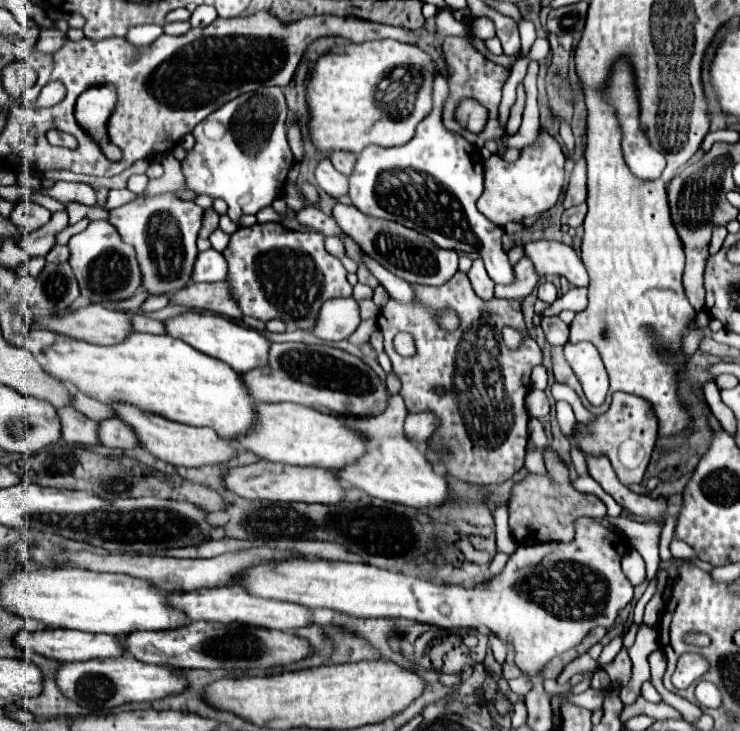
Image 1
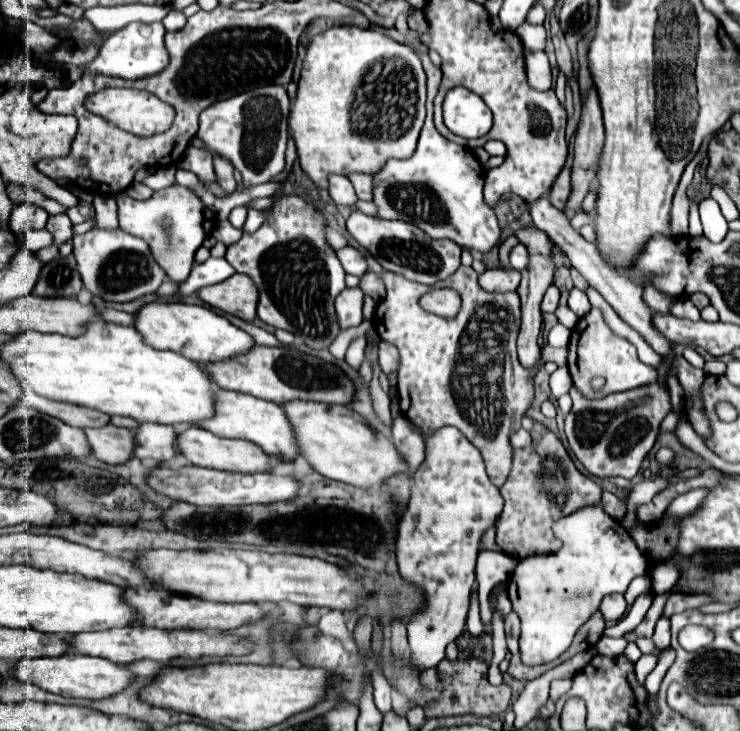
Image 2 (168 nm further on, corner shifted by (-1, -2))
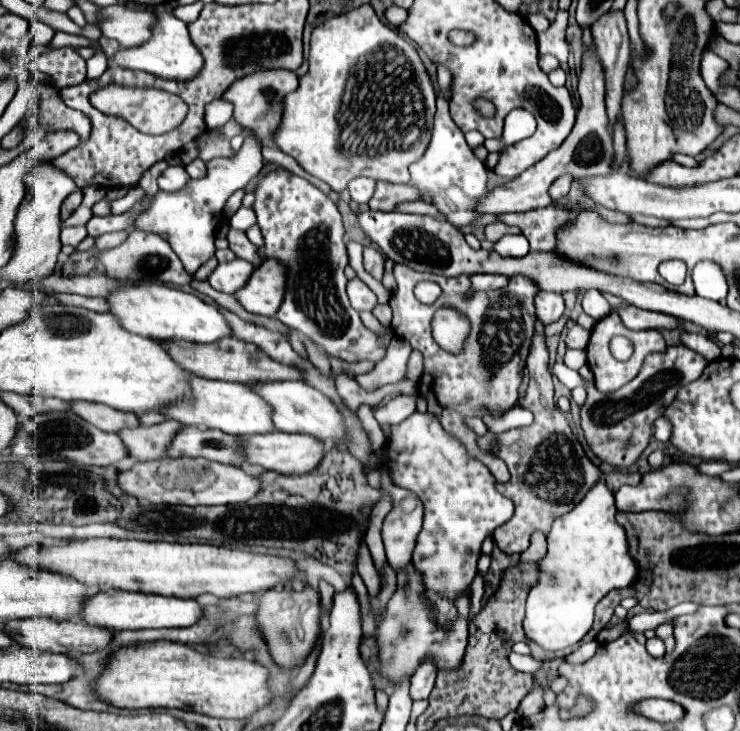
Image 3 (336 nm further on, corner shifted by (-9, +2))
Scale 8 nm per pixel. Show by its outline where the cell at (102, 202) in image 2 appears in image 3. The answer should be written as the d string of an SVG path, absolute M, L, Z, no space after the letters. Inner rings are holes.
M132 208L130 212L126 212L122 216L92 216L86 224L88 234L92 238L98 238L106 232L128 232L134 226L136 214L138 214L138 208Z

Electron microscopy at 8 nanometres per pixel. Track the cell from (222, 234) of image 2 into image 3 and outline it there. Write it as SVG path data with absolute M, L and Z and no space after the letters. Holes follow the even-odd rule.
M230 228L226 238L228 238L228 242L230 242L230 250L232 250L238 258L250 260L254 266L258 266L258 264L260 264L258 254L256 254L256 246L248 240L246 232L236 232L234 228Z

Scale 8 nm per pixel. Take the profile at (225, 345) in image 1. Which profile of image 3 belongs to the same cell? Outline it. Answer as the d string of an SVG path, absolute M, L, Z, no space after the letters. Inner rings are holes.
M142 284L142 286L122 286L120 290L112 292L108 296L110 302L110 312L120 320L120 324L124 328L128 328L128 332L132 334L140 334L144 338L152 338L152 340L186 340L186 342L194 342L194 344L212 344L214 340L222 340L232 336L230 324L226 322L226 318L220 314L218 306L214 304L206 304L204 300L200 300L194 294L188 294L184 290L166 286L166 284Z

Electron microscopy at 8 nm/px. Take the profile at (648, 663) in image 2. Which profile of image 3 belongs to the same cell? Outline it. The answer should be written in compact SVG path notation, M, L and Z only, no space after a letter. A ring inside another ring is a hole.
M652 638L652 640L648 640L646 642L646 650L648 650L648 654L650 656L654 656L654 658L662 658L664 656L664 642L660 640L660 638Z

